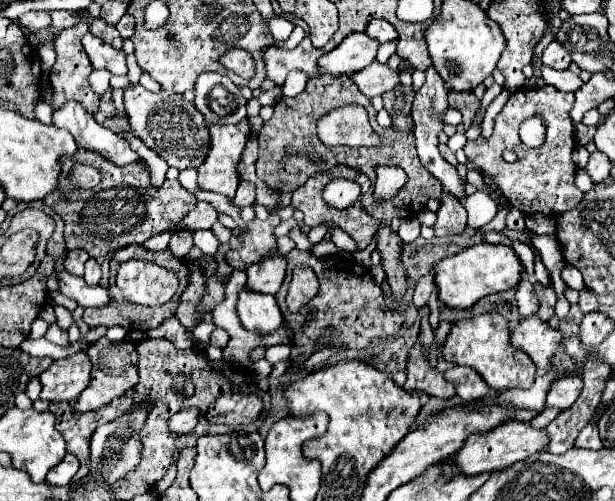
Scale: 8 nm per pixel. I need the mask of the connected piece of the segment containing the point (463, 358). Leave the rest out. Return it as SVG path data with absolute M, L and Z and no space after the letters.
M484 313L474 319L464 319L456 323L444 343L442 355L446 361L454 365L466 365L472 367L494 391L504 391L504 389L530 389L534 385L534 373L536 365L518 349L514 349L508 343L508 321L500 313Z

